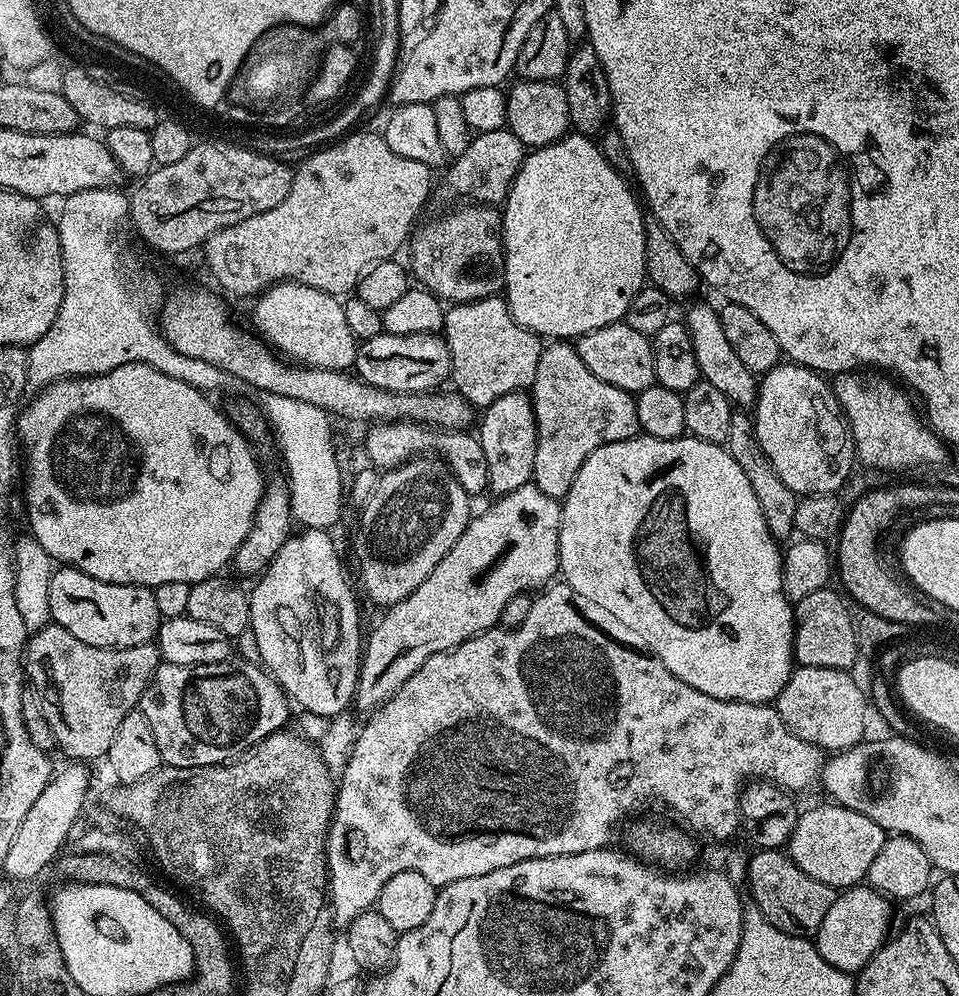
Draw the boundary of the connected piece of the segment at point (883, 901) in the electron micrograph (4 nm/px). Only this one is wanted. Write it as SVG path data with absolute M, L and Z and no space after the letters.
M857 886L843 889L837 895L834 906L826 913L822 926L817 930L814 943L818 954L838 970L858 974L874 958L885 940L889 939L888 927L892 924L893 901L875 888Z

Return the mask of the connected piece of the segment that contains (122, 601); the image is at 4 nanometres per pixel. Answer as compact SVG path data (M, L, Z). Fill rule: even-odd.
M60 566L48 580L48 597L51 623L62 626L74 634L74 638L90 646L125 648L155 641L160 631L162 617L154 602L151 588L143 584L111 584L98 578L90 578L82 570Z

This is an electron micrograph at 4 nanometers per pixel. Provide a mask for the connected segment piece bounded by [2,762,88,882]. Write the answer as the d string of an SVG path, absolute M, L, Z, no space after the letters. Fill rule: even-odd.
M68 762L64 769L57 771L52 780L38 794L38 802L30 806L30 814L22 822L24 828L14 834L14 842L10 842L10 851L6 854L6 862L2 865L3 872L8 874L9 881L16 881L20 876L31 875L40 865L45 865L49 856L60 855L65 847L60 843L67 842L64 832L69 832L74 822L82 816L84 799L88 796L88 772L83 763Z

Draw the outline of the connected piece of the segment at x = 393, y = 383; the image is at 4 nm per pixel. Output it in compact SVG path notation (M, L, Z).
M379 332L374 338L363 341L356 349L355 375L378 390L391 392L430 392L452 375L450 350L443 335L430 334L390 334Z

